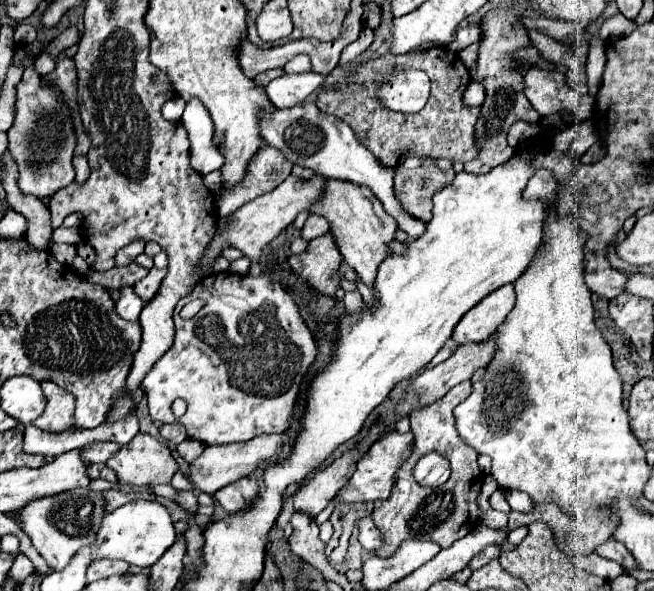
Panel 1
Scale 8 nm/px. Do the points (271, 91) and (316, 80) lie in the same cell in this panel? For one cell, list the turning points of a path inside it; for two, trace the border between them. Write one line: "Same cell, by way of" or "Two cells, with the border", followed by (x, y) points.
Same cell, by way of (283, 87)

